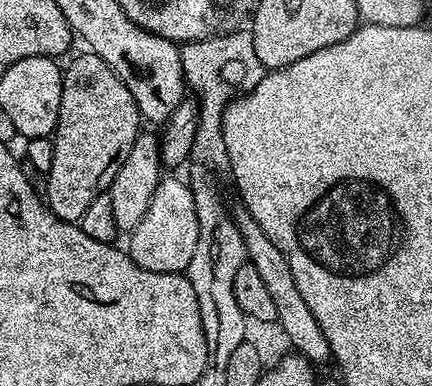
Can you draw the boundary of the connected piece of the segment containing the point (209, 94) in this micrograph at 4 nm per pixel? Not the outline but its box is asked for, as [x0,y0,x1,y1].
[180,30,266,160]

